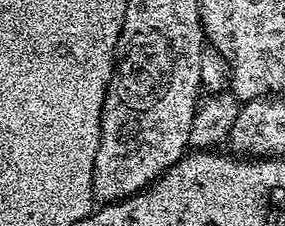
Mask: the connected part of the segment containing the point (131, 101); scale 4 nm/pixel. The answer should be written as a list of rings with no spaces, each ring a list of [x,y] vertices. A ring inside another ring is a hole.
[[[119,40],[115,69],[111,72],[103,101],[101,136],[93,164],[93,195],[100,203],[122,202],[123,199],[147,189],[188,153],[190,126],[193,124],[197,99],[200,97],[199,81],[203,74],[205,64],[193,64],[193,70],[185,70],[179,76],[153,76],[153,72],[147,72],[139,64],[131,62],[125,40]]]

